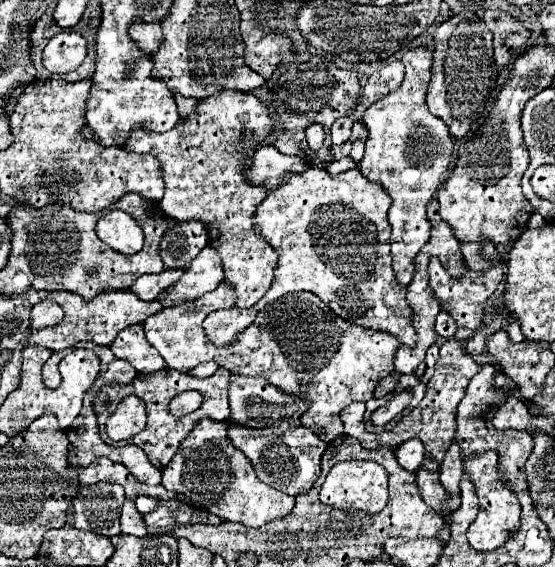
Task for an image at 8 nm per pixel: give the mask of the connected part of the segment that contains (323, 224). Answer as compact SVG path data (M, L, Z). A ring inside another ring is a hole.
M325 168L283 174L283 182L267 192L253 214L255 232L263 236L279 256L271 288L251 308L241 310L233 306L207 314L203 328L209 340L227 346L237 332L253 322L265 304L289 292L309 290L347 322L393 334L403 344L413 346L417 336L409 326L405 288L397 286L391 268L389 206L391 198L381 184L371 182L357 168L337 176L331 176Z

